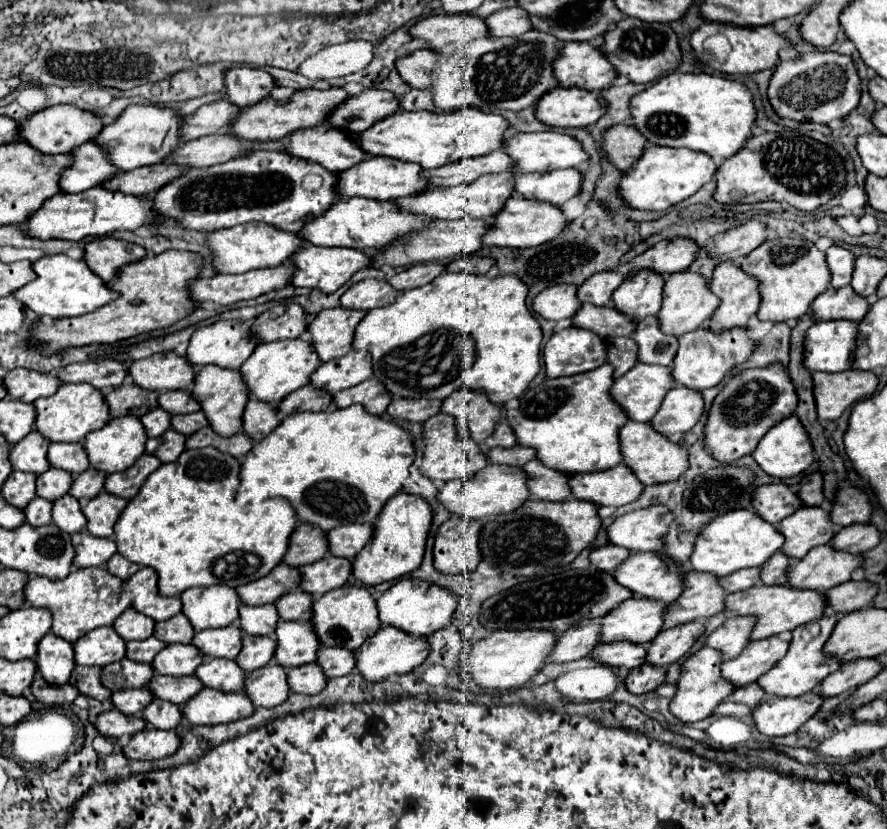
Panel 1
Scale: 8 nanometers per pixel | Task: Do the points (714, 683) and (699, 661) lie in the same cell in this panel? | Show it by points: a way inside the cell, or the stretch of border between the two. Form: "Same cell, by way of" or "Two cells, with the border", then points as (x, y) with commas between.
Same cell, by way of (706, 672)

